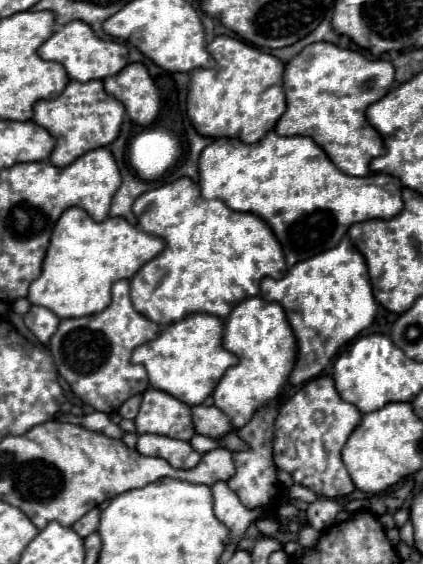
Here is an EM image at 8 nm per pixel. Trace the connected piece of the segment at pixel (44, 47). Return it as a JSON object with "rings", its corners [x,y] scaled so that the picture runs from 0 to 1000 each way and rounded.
{"rings":[[[163,39],[154,46],[144,46],[116,71],[106,71],[92,82],[87,96],[102,106],[149,113],[163,138],[182,142],[182,145],[243,142],[253,135],[277,131],[281,124],[291,124],[300,117],[300,82],[281,78],[281,74],[253,74],[253,71],[229,67],[220,60],[215,46],[201,46],[201,39]]]}

